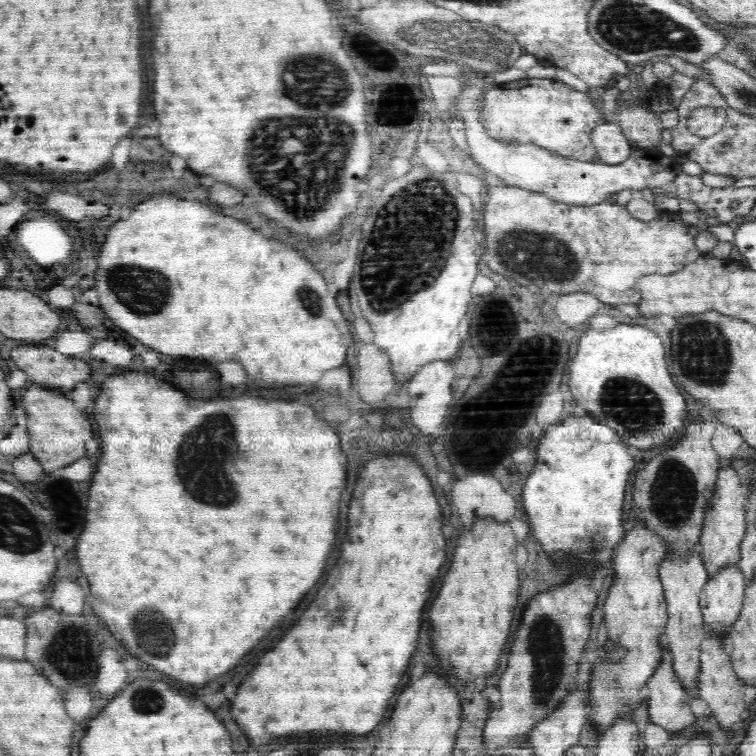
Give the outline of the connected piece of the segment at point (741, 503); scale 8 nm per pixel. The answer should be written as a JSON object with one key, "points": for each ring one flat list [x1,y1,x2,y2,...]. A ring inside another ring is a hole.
{"points":[[731,464,721,468,716,479,715,494,707,504,699,542,708,578,724,567,736,566,740,562,740,547,744,535,747,534,745,503,750,493,748,487,742,485,738,471]]}

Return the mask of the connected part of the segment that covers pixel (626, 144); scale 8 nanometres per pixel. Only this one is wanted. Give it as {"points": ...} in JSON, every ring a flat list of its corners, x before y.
{"points":[[599,122,592,132,590,139,597,150,597,160,606,164,621,163,632,152,630,141,624,136,618,122]]}

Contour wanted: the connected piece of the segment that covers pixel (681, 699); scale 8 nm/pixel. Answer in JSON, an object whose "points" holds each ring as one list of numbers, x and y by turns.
{"points":[[664,641,662,646,668,656,648,680,648,712,652,724,675,733,695,722,696,716,690,709,695,695,688,693,677,679,668,643]]}

